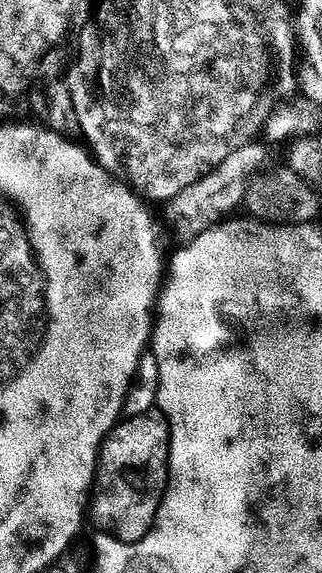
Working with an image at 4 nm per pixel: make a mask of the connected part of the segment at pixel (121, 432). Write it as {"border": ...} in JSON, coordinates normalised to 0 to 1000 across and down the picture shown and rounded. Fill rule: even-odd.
{"border":[[[488,712],[447,717],[435,724],[394,728],[335,759],[339,775],[304,787],[304,817],[292,824],[286,867],[273,876],[273,897],[304,916],[307,927],[335,930],[376,946],[410,946],[441,937],[481,916],[491,902],[491,881],[516,855],[516,818],[528,794],[528,749],[516,729]]]}

